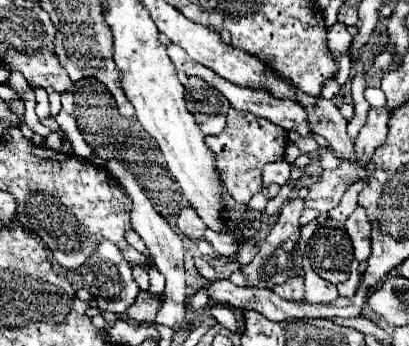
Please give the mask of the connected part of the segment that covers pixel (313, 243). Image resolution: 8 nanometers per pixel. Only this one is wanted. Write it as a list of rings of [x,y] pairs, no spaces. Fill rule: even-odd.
[[[322,228],[316,230],[314,236],[308,240],[308,258],[312,270],[332,282],[340,284],[346,282],[350,276],[350,264],[354,260],[352,242],[346,236],[344,228]]]

